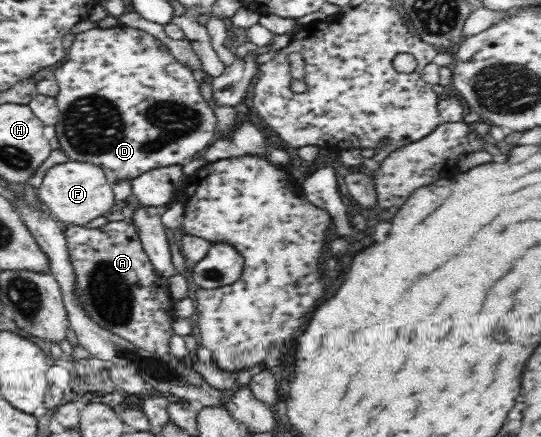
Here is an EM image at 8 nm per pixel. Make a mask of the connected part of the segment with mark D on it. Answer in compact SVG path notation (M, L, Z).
M96 27L75 35L75 40L65 55L65 59L53 71L57 82L59 93L55 97L58 100L59 114L55 130L59 139L59 147L64 150L70 160L88 162L100 166L110 183L114 183L118 178L138 177L151 169L171 166L174 164L185 164L190 159L200 155L216 139L217 117L214 110L207 104L206 99L200 95L200 83L202 74L191 71L178 63L178 60L168 51L162 50L159 42L154 36L140 29L132 27Z

